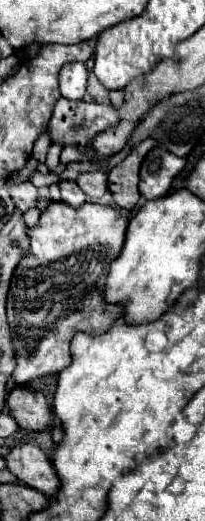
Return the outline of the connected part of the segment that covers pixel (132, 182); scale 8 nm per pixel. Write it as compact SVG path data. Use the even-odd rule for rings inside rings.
M147 138L145 142L137 144L129 156L119 164L119 166L113 166L109 170L109 190L113 194L113 200L119 208L125 208L125 210L133 210L135 204L139 202L141 194L139 194L139 166L143 162L143 158L147 156L147 152L157 146L159 142L155 138Z

